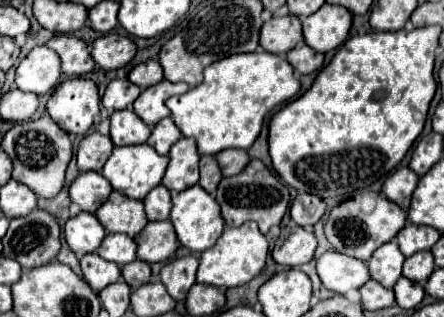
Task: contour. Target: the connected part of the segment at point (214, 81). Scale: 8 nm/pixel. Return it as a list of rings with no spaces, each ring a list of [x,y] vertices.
[[[271,52],[233,54],[205,68],[205,80],[181,96],[171,96],[167,108],[183,136],[197,142],[199,154],[217,154],[227,148],[247,150],[259,136],[265,114],[279,110],[299,92],[299,80],[289,62]]]

